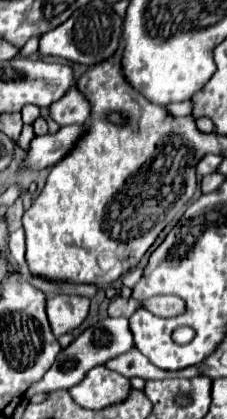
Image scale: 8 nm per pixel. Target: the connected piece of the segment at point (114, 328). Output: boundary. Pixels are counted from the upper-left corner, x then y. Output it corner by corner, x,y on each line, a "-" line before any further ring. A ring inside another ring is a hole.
106,317
102,319
98,325
94,327
88,327
86,331
80,333
78,339
74,339
74,343
66,349
62,349
62,353
58,355
56,363
50,367
50,371
44,375
42,381
34,383
26,395
32,397
36,393
52,393
52,391
58,391
58,389
70,389
74,387
74,383
80,383
84,379
84,373
88,373
92,367
98,367
98,365
104,365
108,359
116,357
116,355
122,355
126,351
130,351
134,345
134,339
132,339
132,331
128,327
128,319
126,317

